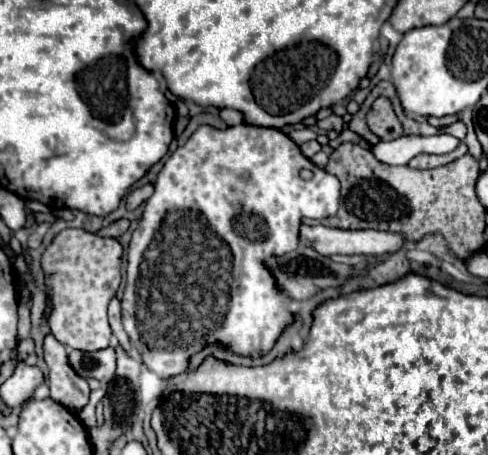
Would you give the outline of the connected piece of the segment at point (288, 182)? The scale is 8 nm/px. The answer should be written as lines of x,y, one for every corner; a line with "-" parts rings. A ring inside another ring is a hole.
238,124
238,126
230,126
226,130
216,130
212,126
200,126
190,136
190,140
184,146
180,146
166,160
166,164
160,170
154,186
156,186
156,190
150,196
150,200
146,200
144,216
132,234
132,242
128,248
128,278
126,278
126,290
122,296
122,324
124,324
126,334
130,336
132,346
140,354
140,360
152,372
156,372
162,380
166,380
172,376
188,374
190,372
190,356
204,350
208,344
218,344
220,348
232,350
238,356
262,358
264,354
268,354
274,348
282,330
294,324
294,314
288,310
288,296
282,290
278,290
276,278
272,278
272,274
268,274
264,260
270,256
280,256
280,254
286,254
286,252
292,252
298,248
298,240
300,240
298,230
300,230
300,218
302,216
306,216
306,218
328,218
328,216
336,214
338,202
340,202
338,178
334,174
328,174
324,168
318,168
316,164
312,164
300,152
298,144
294,144
284,132
280,132
276,128
258,128
258,126
250,126
250,124
-
302,168
312,170
314,178
302,180
300,178

